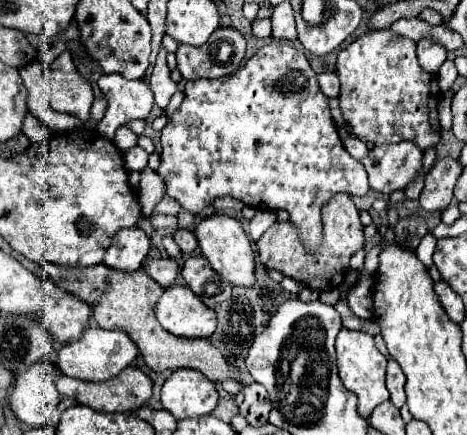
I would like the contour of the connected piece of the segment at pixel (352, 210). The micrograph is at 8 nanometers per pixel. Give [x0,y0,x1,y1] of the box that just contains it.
[255,193,363,291]

